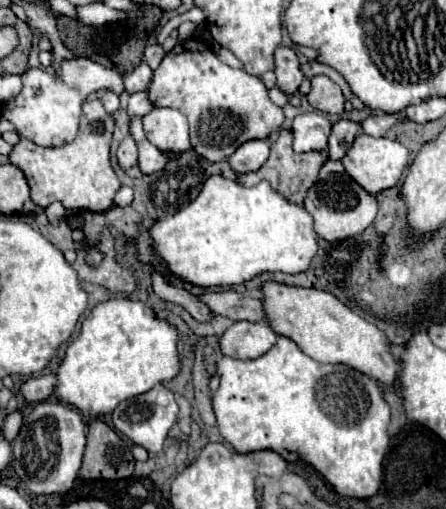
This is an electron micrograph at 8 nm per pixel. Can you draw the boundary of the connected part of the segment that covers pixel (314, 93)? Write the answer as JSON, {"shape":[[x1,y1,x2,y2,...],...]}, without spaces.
{"shape":[[326,75,312,77,312,89,306,97,308,97,308,103,318,111,344,113,346,99,342,95,342,89,332,79,328,79]]}

